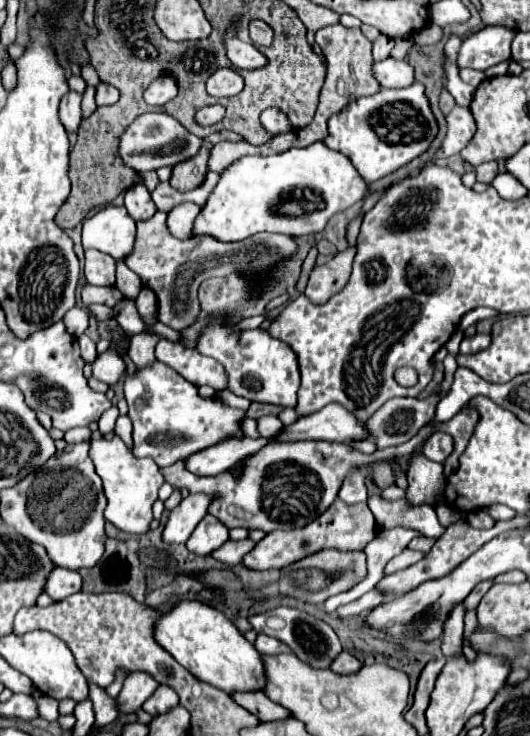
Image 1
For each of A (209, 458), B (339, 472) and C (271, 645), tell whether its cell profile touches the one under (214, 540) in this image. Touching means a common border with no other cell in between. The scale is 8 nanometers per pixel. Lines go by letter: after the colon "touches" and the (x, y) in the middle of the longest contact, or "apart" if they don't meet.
A: apart
B: touches (219, 520)
C: apart

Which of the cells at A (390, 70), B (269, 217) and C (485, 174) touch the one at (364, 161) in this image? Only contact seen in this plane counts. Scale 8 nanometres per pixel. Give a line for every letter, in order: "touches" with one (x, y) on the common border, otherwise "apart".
A: touches (398, 88)
B: touches (348, 158)
C: apart

